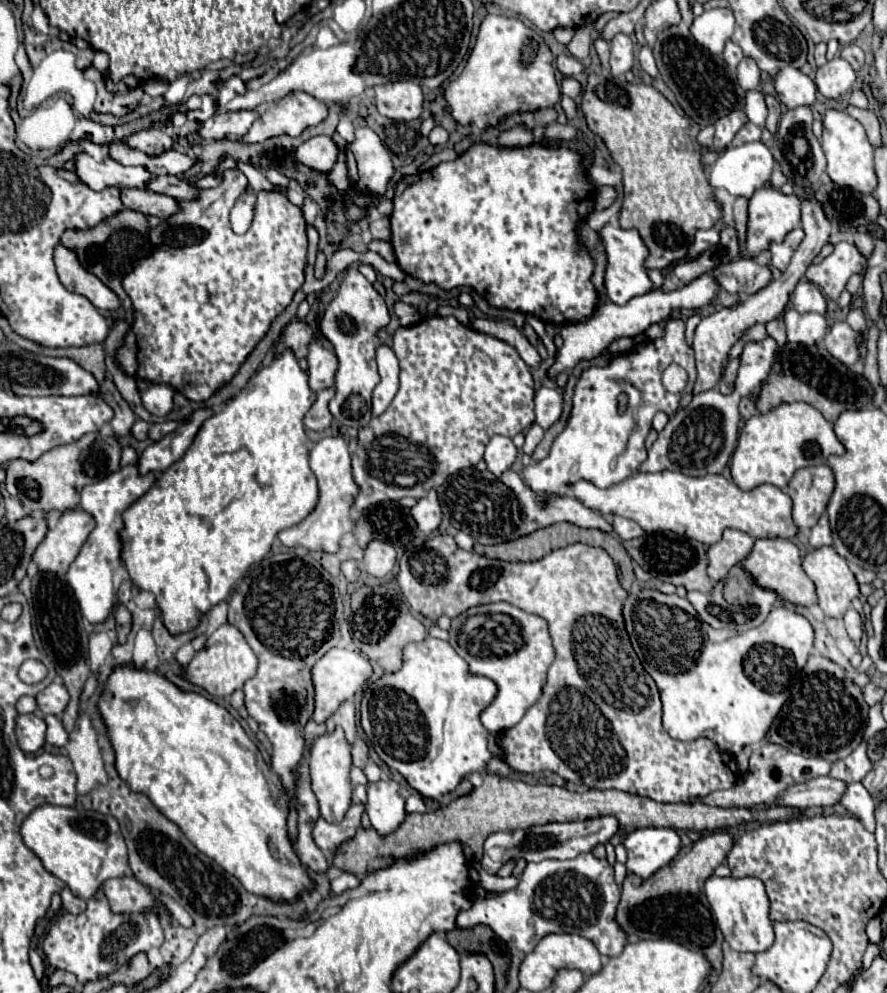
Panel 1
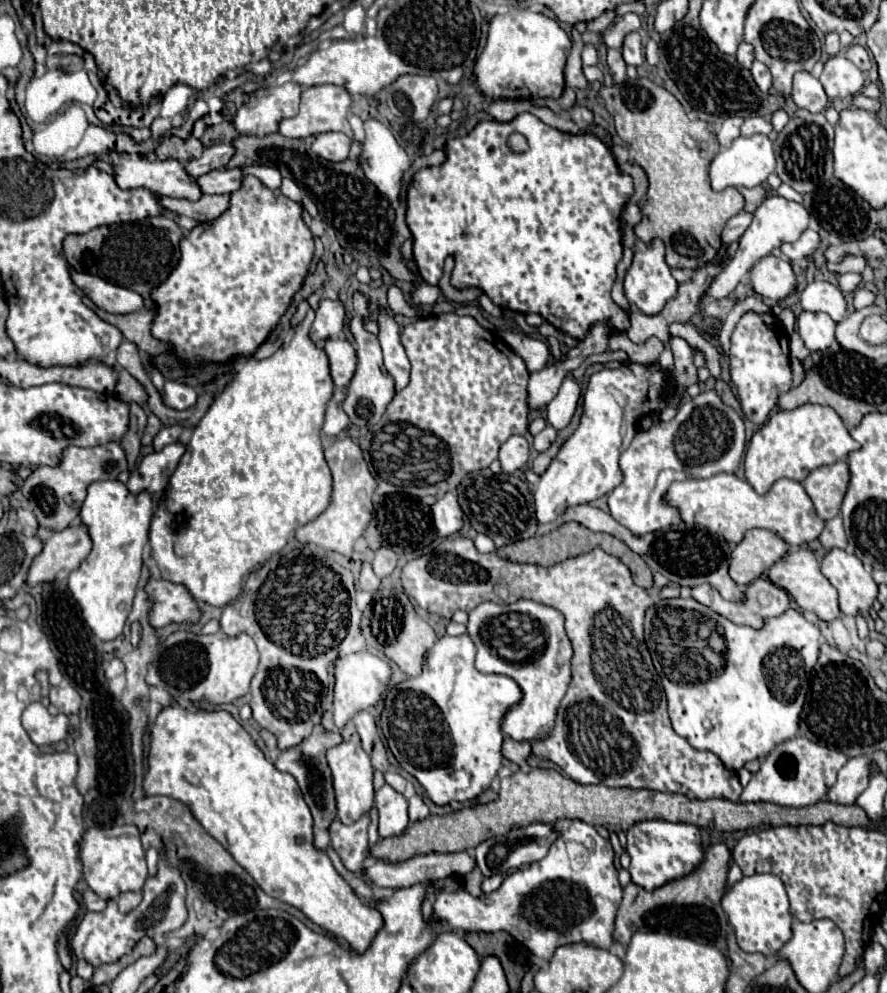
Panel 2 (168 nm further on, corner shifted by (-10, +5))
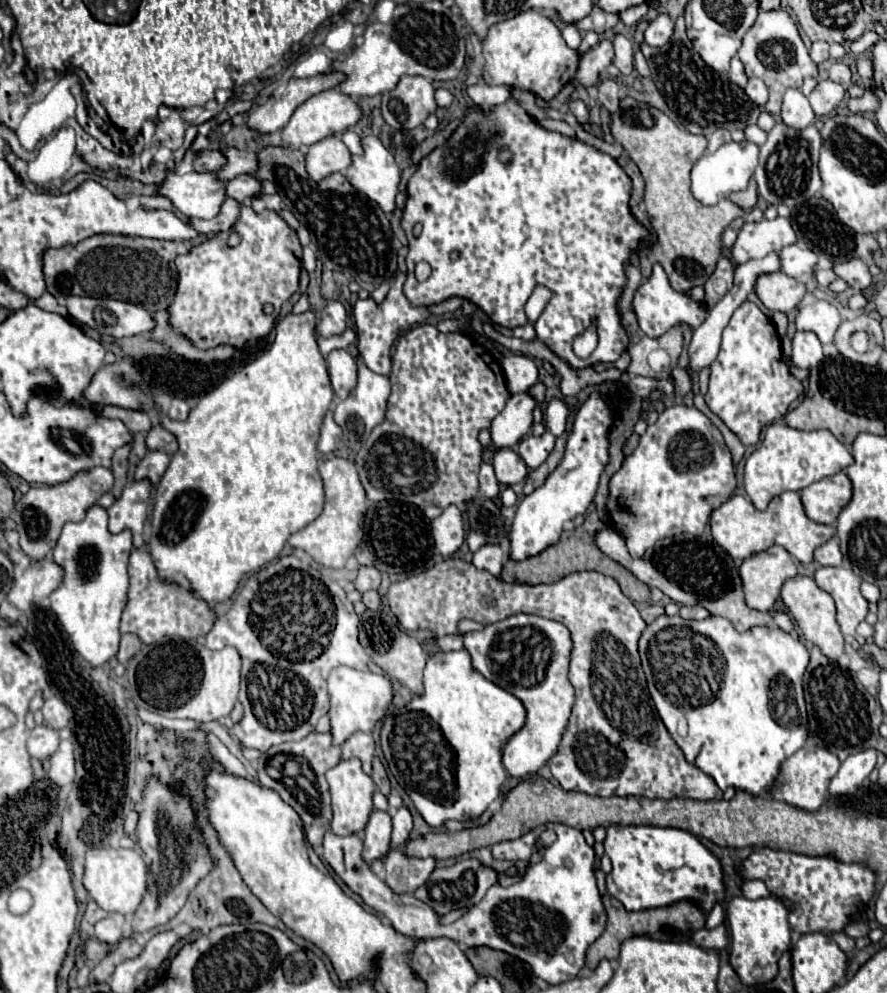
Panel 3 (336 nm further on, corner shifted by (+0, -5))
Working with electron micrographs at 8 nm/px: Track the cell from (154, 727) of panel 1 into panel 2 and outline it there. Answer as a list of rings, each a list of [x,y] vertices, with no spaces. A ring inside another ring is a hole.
[[[167,706],[157,714],[153,726],[149,726],[149,734],[153,738],[147,742],[149,754],[143,782],[145,796],[165,794],[189,804],[193,816],[197,816],[203,828],[231,852],[231,856],[253,876],[265,894],[295,906],[305,914],[305,918],[323,930],[341,936],[357,954],[363,954],[371,946],[375,934],[383,926],[381,912],[375,906],[365,904],[337,874],[329,856],[313,846],[313,818],[297,782],[287,772],[273,768],[229,712],[189,712],[183,706]]]

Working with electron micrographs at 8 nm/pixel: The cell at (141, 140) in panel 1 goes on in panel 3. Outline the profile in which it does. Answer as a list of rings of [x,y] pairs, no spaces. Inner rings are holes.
[[[203,150],[203,152],[195,154],[195,158],[193,158],[193,170],[195,172],[217,170],[223,162],[225,162],[225,158],[221,156],[219,150]]]

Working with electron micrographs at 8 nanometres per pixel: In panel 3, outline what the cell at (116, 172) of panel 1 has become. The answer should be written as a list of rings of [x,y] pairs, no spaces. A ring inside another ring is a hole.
[[[167,170],[165,178],[157,184],[157,194],[169,198],[183,216],[209,220],[225,200],[225,184],[217,180],[215,172],[189,172],[179,176]]]

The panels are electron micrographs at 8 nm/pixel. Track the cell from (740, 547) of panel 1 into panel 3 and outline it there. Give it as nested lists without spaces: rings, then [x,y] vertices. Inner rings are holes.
[[[771,546],[765,552],[757,552],[743,560],[739,566],[739,578],[747,606],[759,612],[771,610],[779,598],[783,582],[795,574],[795,560],[783,546]]]

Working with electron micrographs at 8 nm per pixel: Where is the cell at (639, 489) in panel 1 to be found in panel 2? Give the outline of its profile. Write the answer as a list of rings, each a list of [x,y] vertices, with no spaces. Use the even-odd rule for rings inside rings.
[[[717,474],[707,480],[675,482],[665,500],[679,508],[683,522],[701,524],[711,532],[725,536],[725,540],[731,544],[739,544],[745,532],[751,528],[765,528],[777,532],[789,546],[799,548],[801,544],[817,540],[825,528],[825,520],[821,520],[815,512],[813,502],[801,482],[789,478],[777,480],[773,488],[761,496],[747,480],[739,480],[735,474]]]

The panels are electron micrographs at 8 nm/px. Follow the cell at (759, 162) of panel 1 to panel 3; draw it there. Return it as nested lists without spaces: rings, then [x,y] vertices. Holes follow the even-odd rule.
[[[729,142],[723,144],[717,152],[705,154],[699,158],[699,162],[691,170],[691,182],[693,182],[693,196],[707,206],[717,204],[721,198],[727,198],[731,192],[741,192],[747,188],[755,166],[759,164],[759,148],[753,142]]]

